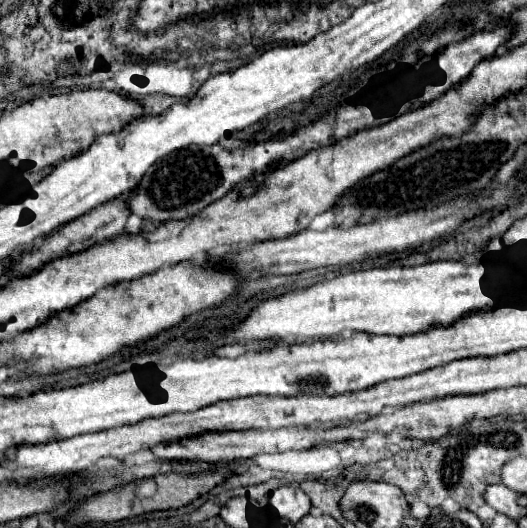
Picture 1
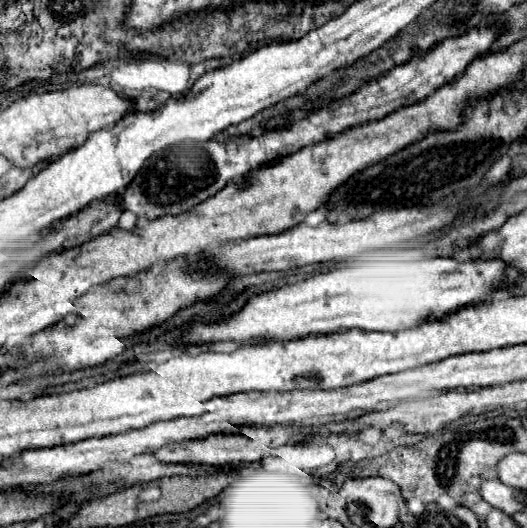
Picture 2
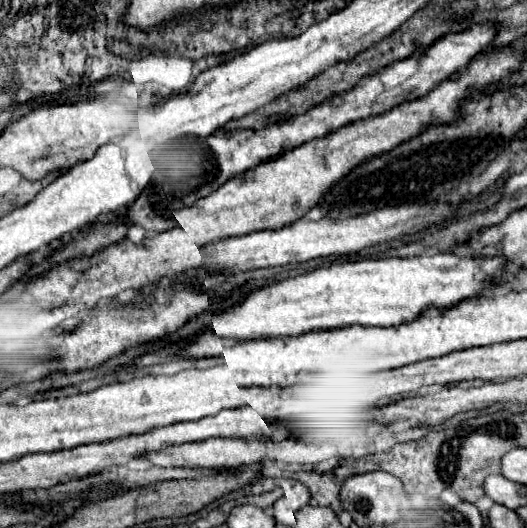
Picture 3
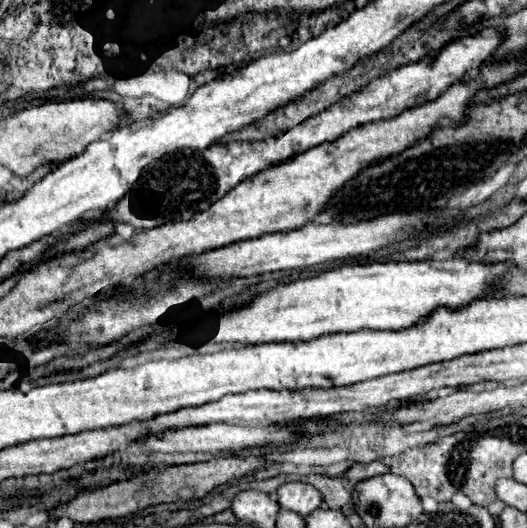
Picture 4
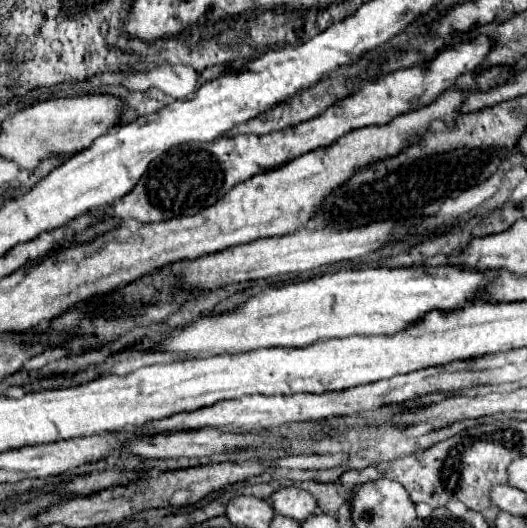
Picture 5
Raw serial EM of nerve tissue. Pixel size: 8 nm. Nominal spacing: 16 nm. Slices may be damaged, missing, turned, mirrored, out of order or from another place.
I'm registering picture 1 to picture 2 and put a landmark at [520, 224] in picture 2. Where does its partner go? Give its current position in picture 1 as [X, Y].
[525, 228]

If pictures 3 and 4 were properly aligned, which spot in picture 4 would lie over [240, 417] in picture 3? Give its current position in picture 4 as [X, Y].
[243, 403]

